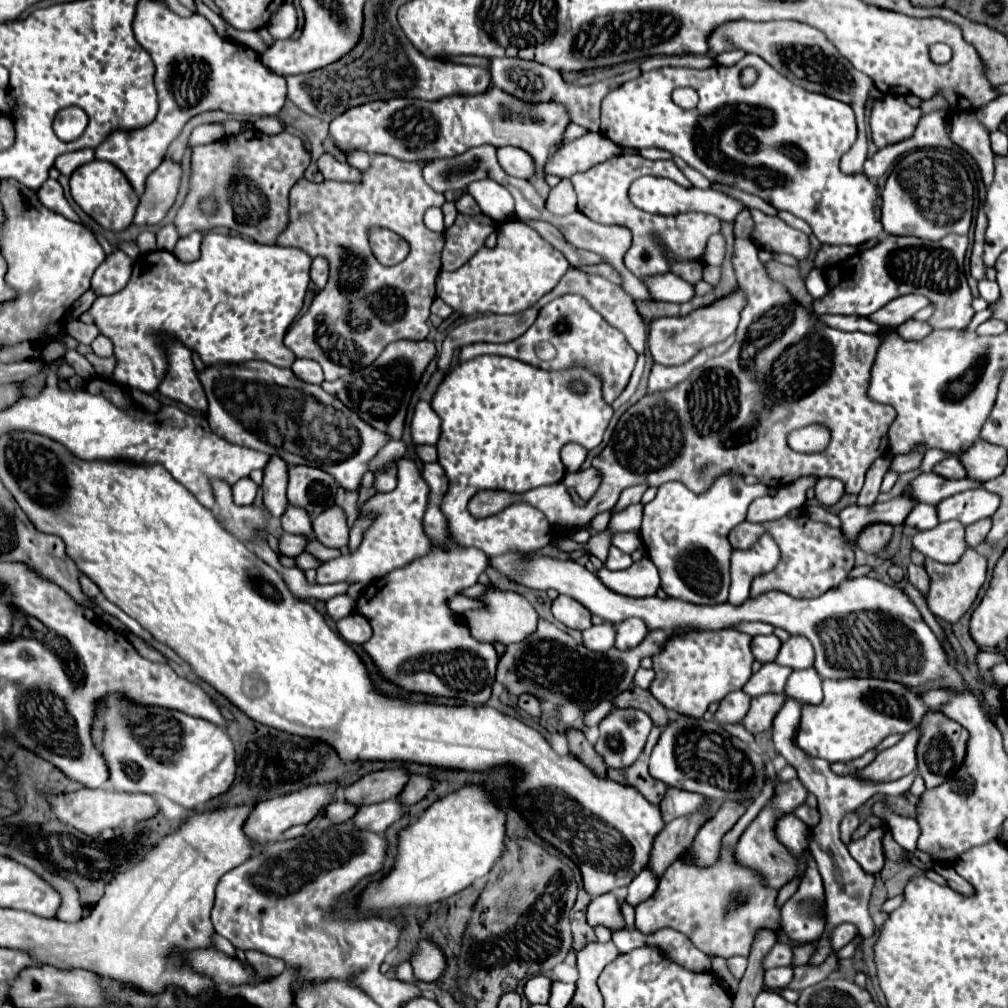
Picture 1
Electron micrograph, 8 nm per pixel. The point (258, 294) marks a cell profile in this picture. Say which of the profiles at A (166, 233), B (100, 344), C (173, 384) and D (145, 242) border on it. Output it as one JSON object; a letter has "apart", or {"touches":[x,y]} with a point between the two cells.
{"A":{"touches":[165,249]},"B":{"touches":[110,340]},"C":{"touches":[168,355]},"D":{"touches":[149,251]}}

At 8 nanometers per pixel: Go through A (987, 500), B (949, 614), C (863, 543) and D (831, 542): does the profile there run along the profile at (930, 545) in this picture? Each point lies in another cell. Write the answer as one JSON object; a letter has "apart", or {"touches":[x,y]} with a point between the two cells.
{"A":{"touches":[954,519]},"B":{"touches":[947,563]},"C":"apart","D":"apart"}

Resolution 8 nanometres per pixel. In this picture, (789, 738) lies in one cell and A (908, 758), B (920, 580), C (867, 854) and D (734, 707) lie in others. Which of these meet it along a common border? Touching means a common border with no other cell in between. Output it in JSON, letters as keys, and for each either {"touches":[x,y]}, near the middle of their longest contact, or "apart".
{"A":{"touches":[882,781]},"B":"apart","C":{"touches":[857,862]},"D":"apart"}

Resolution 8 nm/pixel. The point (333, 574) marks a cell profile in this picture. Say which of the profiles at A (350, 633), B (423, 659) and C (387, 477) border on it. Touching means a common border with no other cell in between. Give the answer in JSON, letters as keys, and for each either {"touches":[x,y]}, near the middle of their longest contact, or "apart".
{"A":"apart","B":{"touches":[425,533]},"C":{"touches":[396,481]}}

